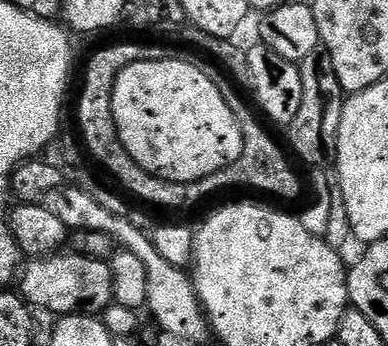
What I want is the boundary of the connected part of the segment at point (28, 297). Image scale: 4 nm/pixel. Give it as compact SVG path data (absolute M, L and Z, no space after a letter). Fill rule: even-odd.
M84 257L61 259L44 259L29 264L32 266L23 270L18 289L33 310L64 313L60 315L100 315L108 304L113 304L112 272L105 262L103 265L100 261L87 261Z

